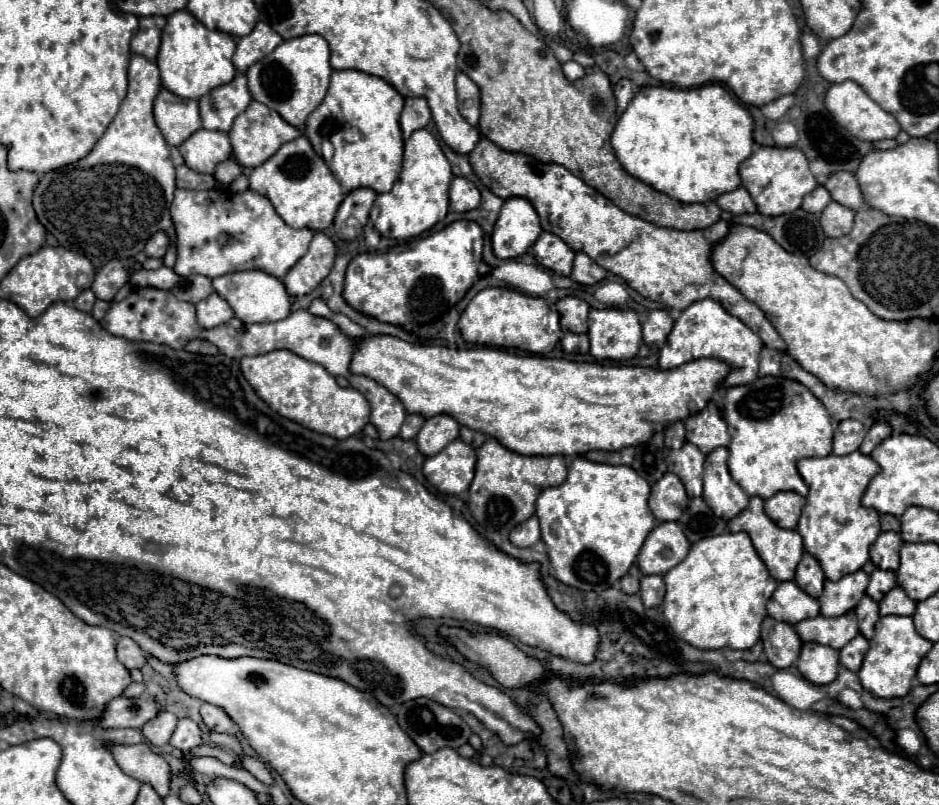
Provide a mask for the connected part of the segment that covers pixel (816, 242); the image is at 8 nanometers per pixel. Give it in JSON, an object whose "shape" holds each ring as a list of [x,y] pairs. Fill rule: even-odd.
{"shape":[[[801,208],[795,210],[793,214],[783,214],[783,216],[775,216],[775,218],[769,218],[769,216],[763,216],[763,214],[743,214],[743,216],[733,216],[733,220],[729,220],[729,222],[719,220],[717,222],[717,244],[729,234],[729,224],[751,226],[751,228],[757,228],[761,232],[767,232],[777,244],[781,244],[783,250],[787,250],[791,254],[797,254],[797,256],[805,256],[805,258],[811,258],[811,254],[815,254],[823,246],[823,240],[825,240],[825,234],[823,234],[821,224],[819,224],[819,216],[809,214]]]}

